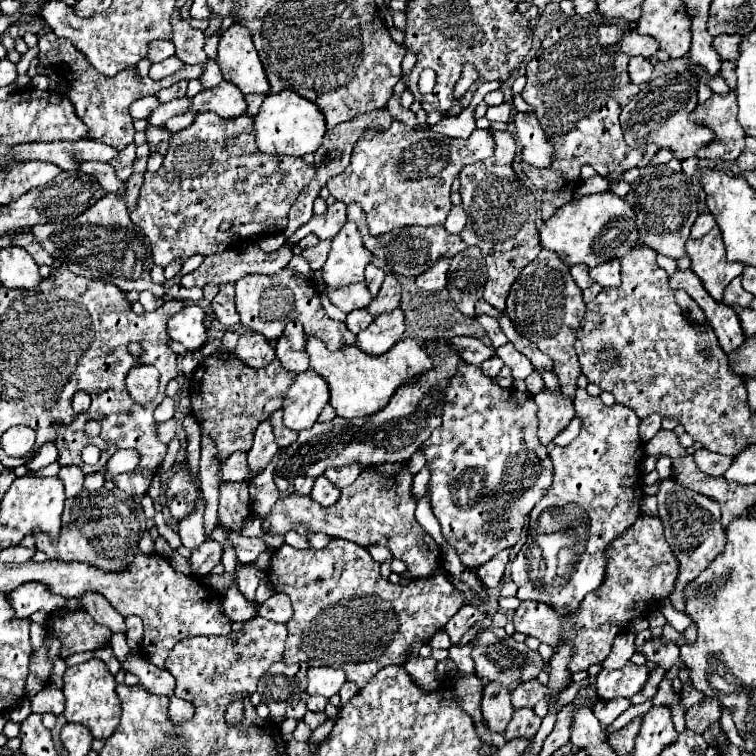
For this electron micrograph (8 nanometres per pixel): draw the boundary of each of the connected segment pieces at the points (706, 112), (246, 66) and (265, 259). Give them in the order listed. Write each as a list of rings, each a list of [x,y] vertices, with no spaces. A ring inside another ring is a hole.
[[[734,90],[728,94],[712,94],[706,104],[696,112],[698,120],[704,126],[710,126],[714,130],[714,140],[708,144],[704,156],[704,148],[698,152],[698,158],[722,158],[722,160],[734,160],[744,150],[744,138],[746,132],[736,120],[736,96]]]
[[[234,22],[224,32],[218,44],[216,64],[220,66],[224,80],[236,84],[244,94],[270,94],[270,82],[266,82],[264,66],[246,26]]]
[[[248,246],[246,250],[236,252],[236,248],[224,250],[222,254],[212,254],[206,258],[200,268],[192,270],[190,274],[180,276],[180,286],[184,288],[202,288],[206,282],[222,284],[222,282],[236,282],[248,274],[274,274],[282,270],[290,258],[286,258],[290,250],[286,246],[278,248],[272,254],[264,254],[258,246]]]

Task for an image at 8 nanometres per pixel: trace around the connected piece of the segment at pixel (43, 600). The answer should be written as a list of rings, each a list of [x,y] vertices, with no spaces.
[[[28,582],[18,586],[14,592],[8,594],[12,608],[18,618],[30,618],[34,612],[54,612],[58,608],[64,608],[66,598],[58,598],[58,594],[50,594],[46,586],[40,582]]]

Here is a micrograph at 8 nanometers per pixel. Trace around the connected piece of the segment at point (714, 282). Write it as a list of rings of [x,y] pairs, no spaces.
[[[720,228],[710,230],[700,240],[688,240],[686,252],[692,260],[692,272],[704,282],[704,288],[716,302],[722,300],[722,292],[728,282],[740,276],[744,270],[744,264],[728,262]]]

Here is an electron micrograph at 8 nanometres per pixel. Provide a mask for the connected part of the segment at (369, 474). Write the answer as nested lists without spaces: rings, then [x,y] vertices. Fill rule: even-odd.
[[[386,462],[382,466],[366,468],[352,486],[344,488],[338,502],[322,508],[310,496],[290,494],[272,506],[272,514],[264,520],[262,528],[270,534],[284,534],[294,530],[298,534],[324,532],[334,538],[356,542],[358,546],[386,546],[394,558],[408,566],[412,578],[430,578],[434,570],[442,568],[442,548],[434,538],[416,522],[416,496],[412,492],[414,474],[406,462]]]

